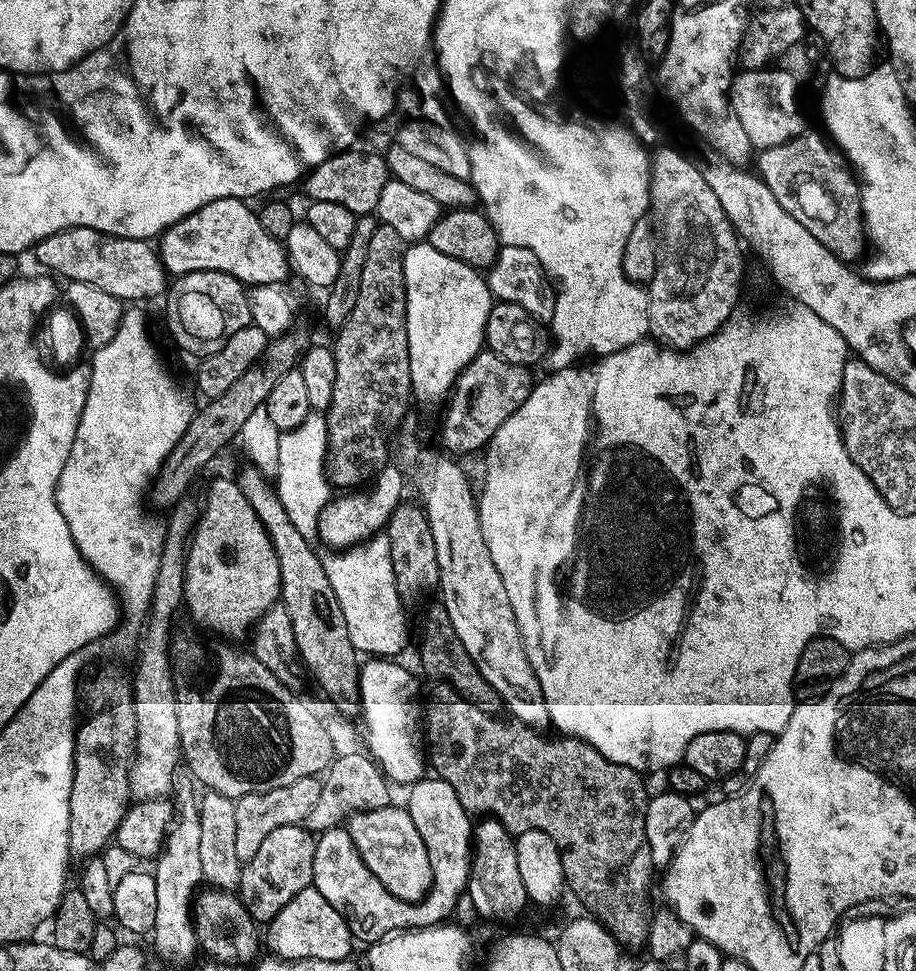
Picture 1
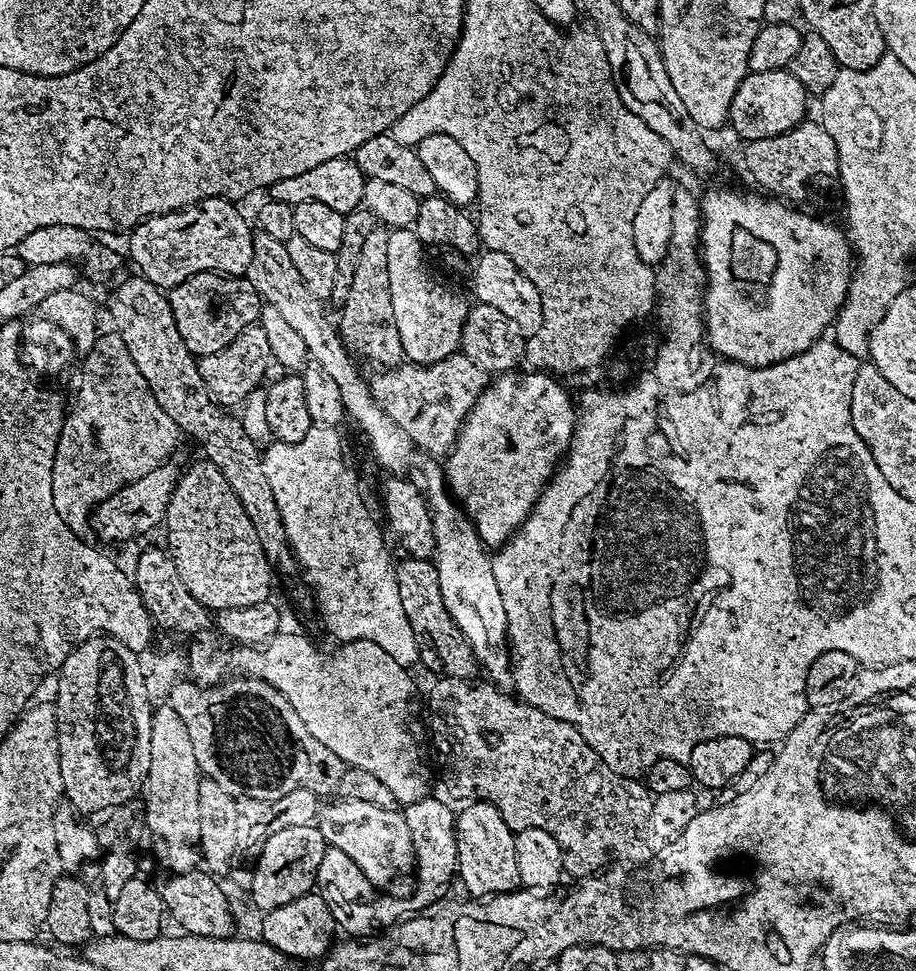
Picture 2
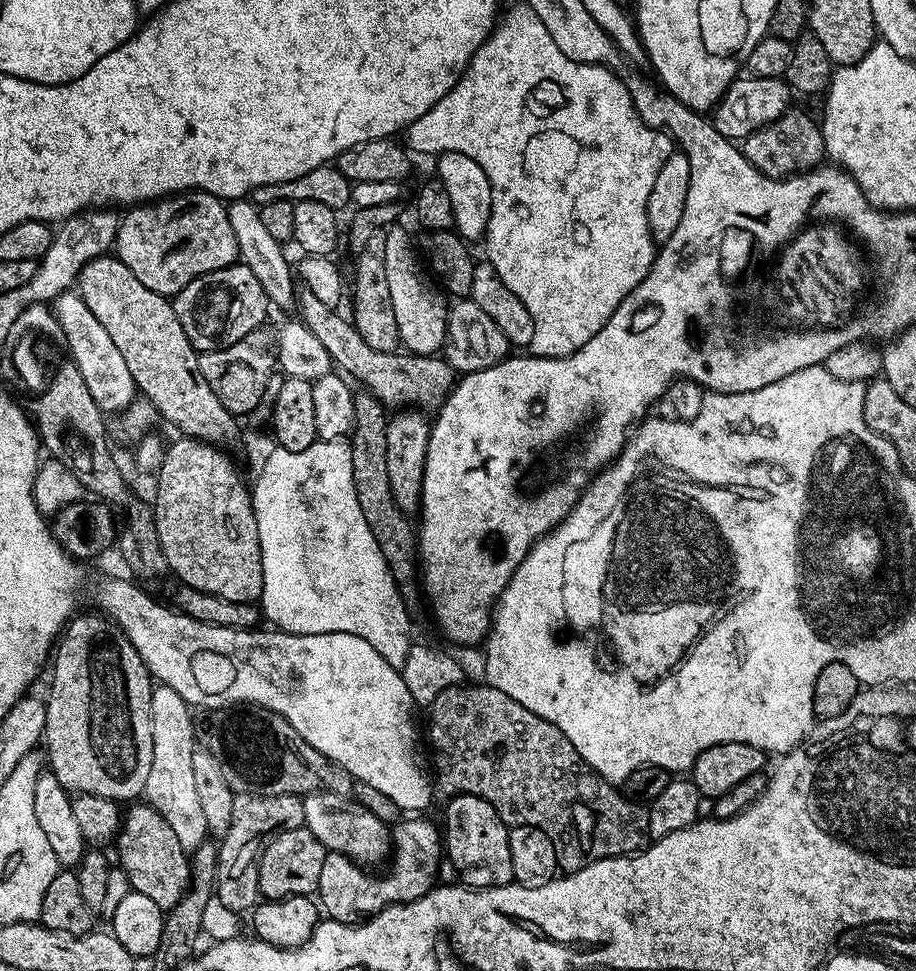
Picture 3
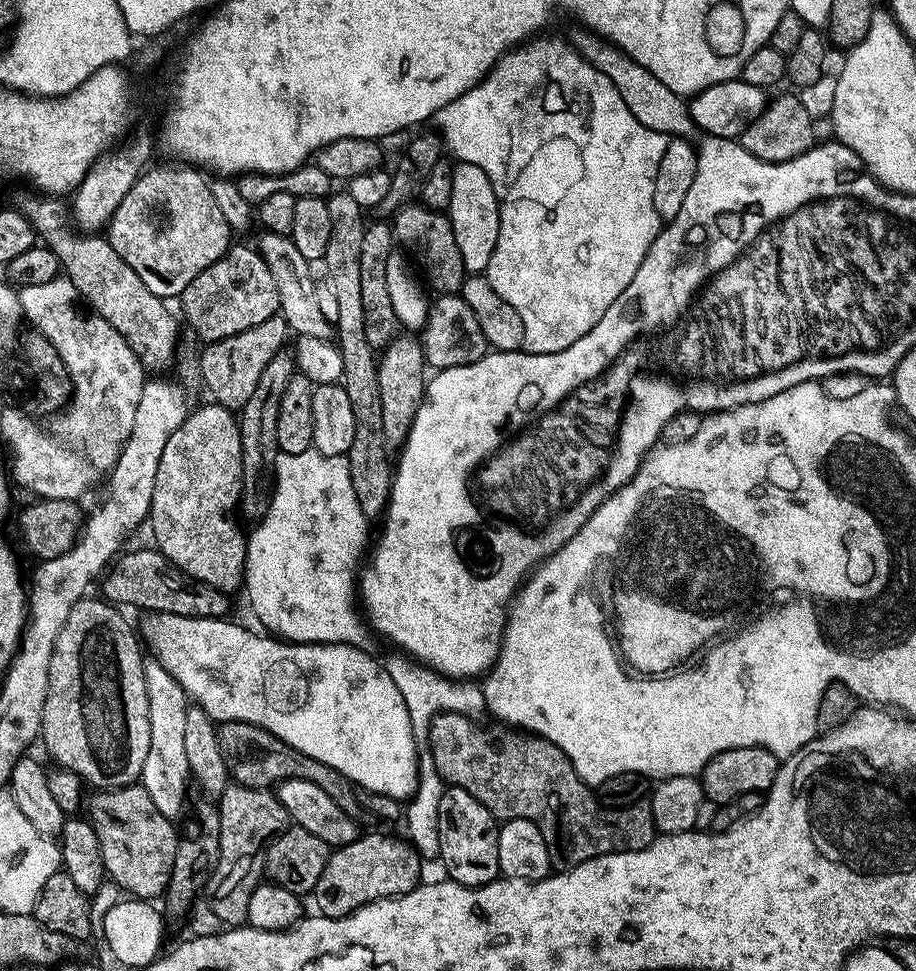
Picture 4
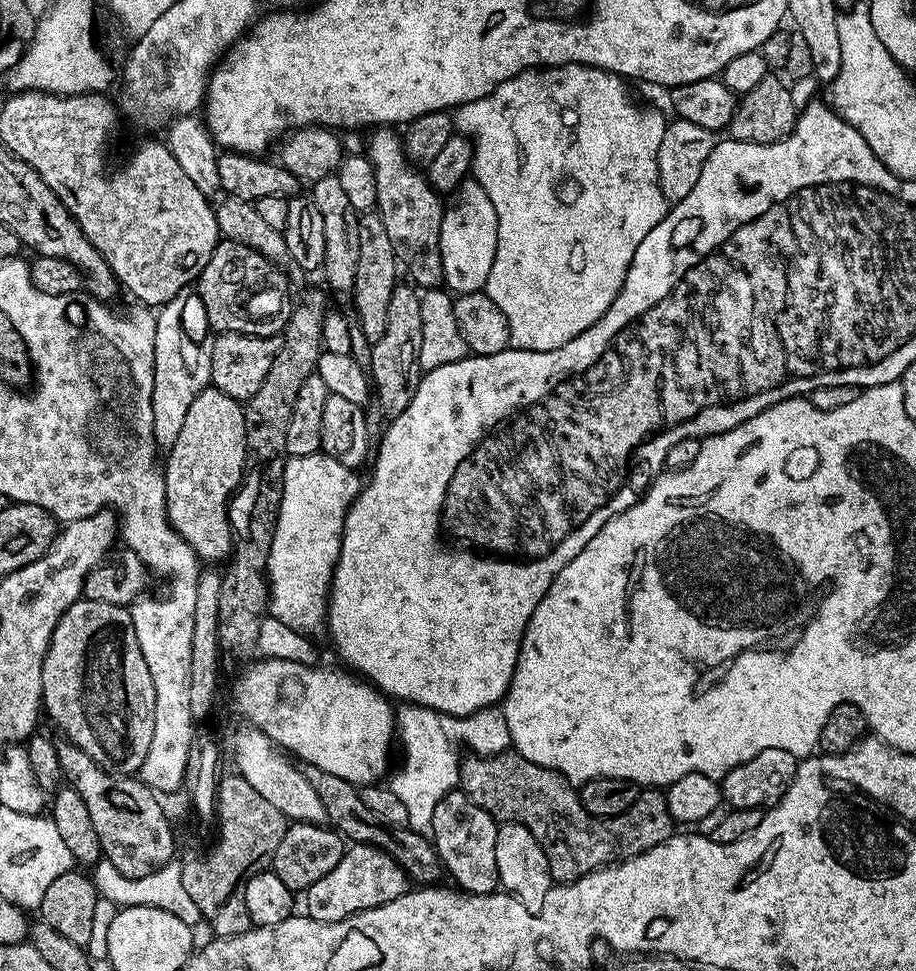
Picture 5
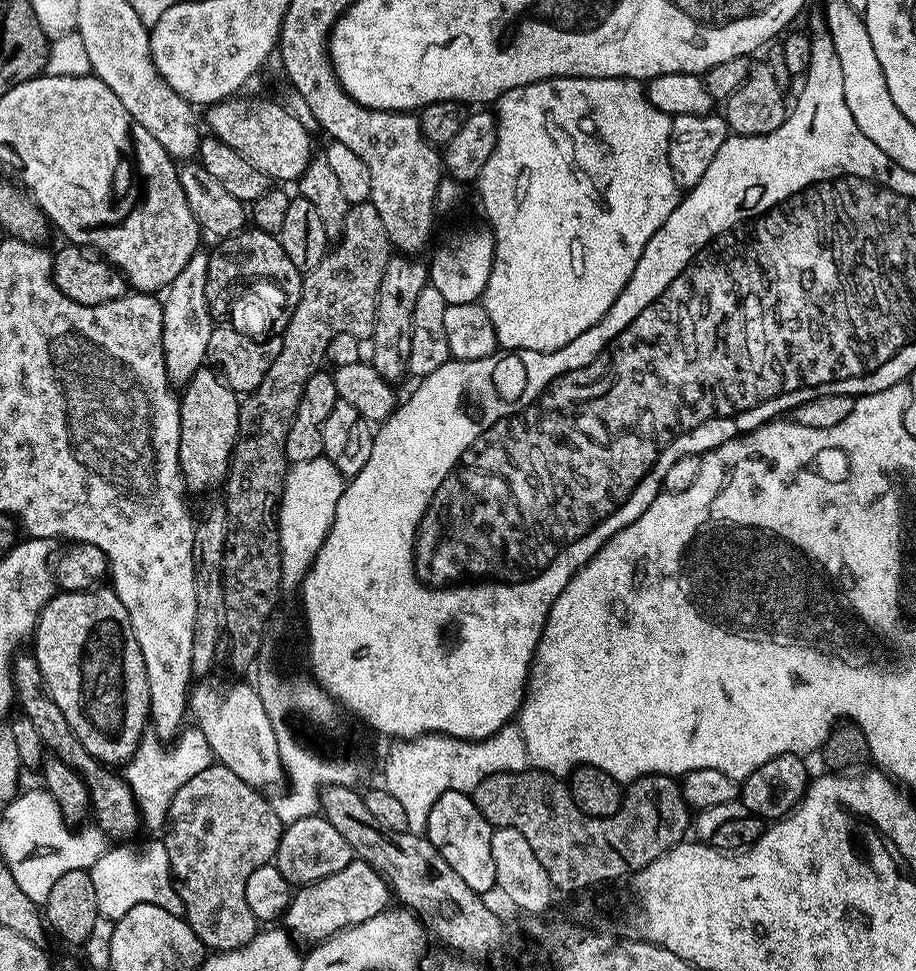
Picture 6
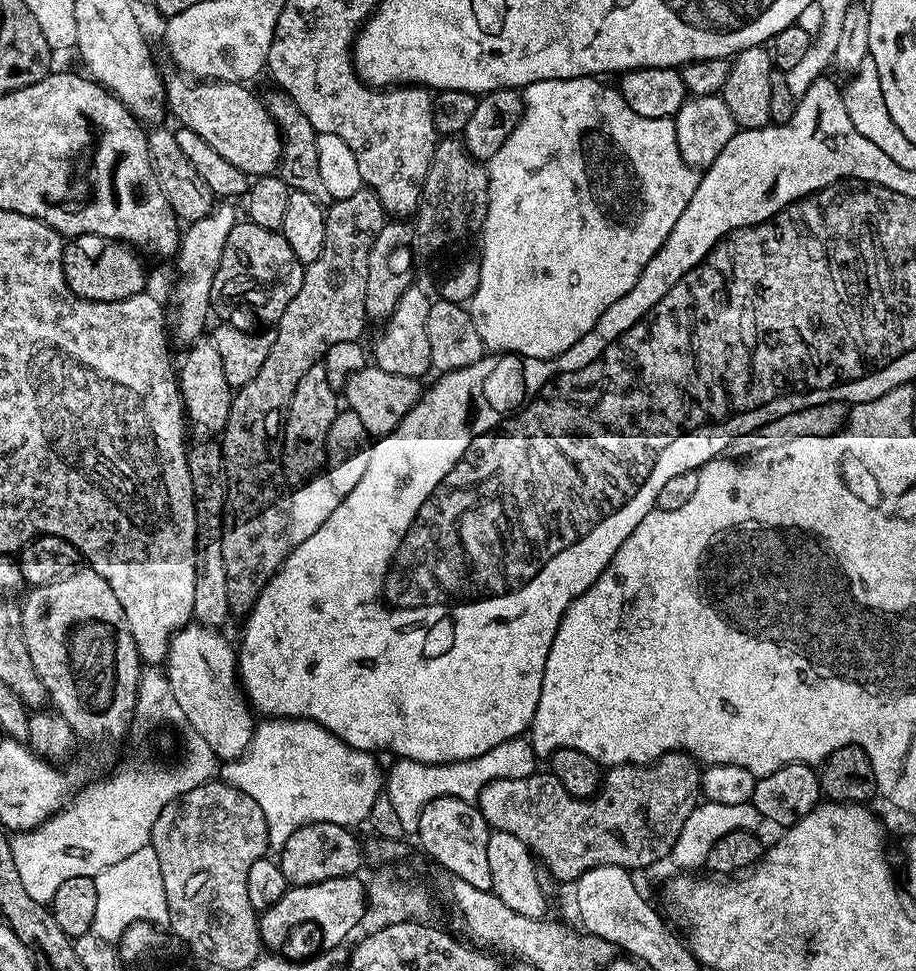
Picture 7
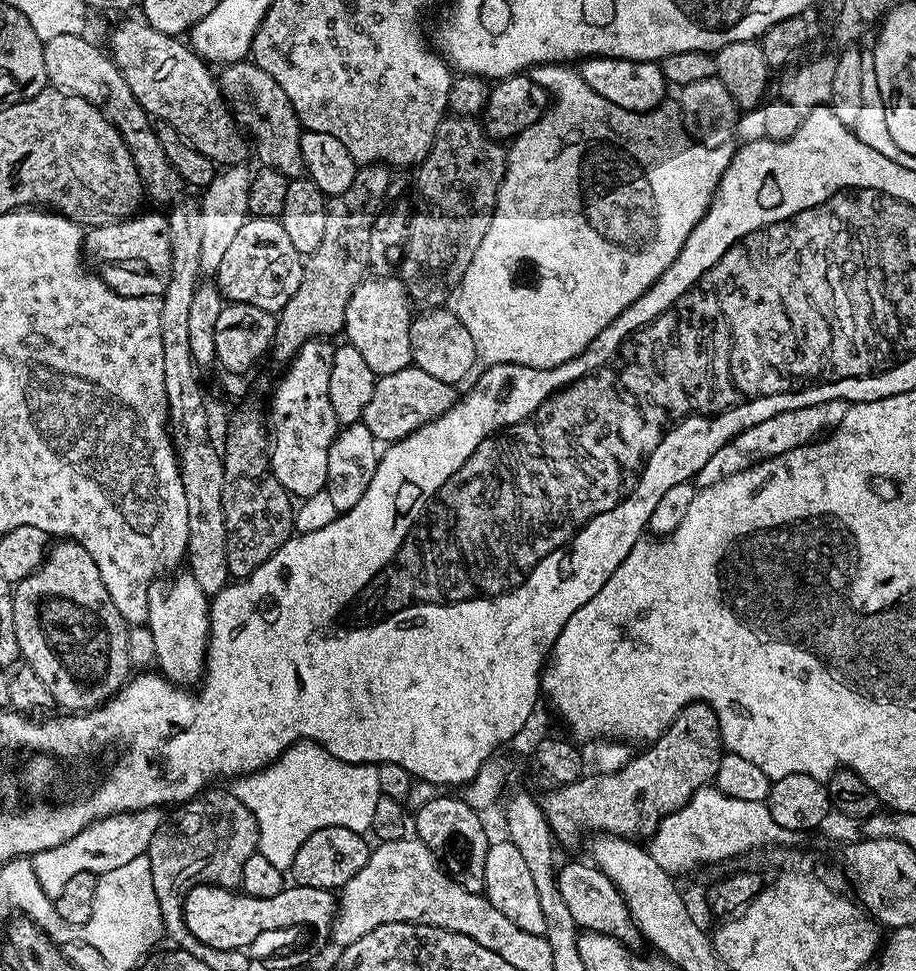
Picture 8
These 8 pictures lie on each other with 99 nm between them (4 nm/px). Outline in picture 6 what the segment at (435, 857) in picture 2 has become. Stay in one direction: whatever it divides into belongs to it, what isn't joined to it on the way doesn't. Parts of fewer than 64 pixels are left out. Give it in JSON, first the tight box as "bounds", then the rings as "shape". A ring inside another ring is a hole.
{"bounds":[282,858,390,942],"shape":[[[354,858],[350,862],[350,866],[338,870],[338,874],[330,874],[330,878],[322,878],[313,884],[297,887],[292,900],[288,903],[288,908],[284,912],[282,924],[297,941],[319,942],[328,940],[334,934],[341,932],[342,929],[366,922],[378,913],[385,911],[389,907],[388,900],[390,901],[390,889],[382,878],[382,874],[378,874],[378,870],[374,870],[374,866]]]}

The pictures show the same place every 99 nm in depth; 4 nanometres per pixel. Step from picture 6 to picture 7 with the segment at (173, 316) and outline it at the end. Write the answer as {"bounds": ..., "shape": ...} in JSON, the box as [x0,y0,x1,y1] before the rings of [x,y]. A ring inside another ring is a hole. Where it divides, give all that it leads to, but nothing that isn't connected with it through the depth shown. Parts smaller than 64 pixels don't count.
{"bounds":[174,203,238,342],"shape":[[[217,203],[211,212],[206,213],[202,218],[191,221],[183,229],[180,238],[180,246],[174,257],[176,272],[180,275],[176,280],[176,328],[174,324],[174,336],[175,339],[177,336],[178,339],[184,340],[183,342],[199,340],[201,336],[205,335],[206,329],[209,327],[208,316],[210,317],[212,306],[210,290],[214,286],[214,274],[218,274],[218,262],[222,262],[222,250],[226,250],[226,238],[230,238],[230,230],[238,223],[235,210],[228,204],[231,203]]]}

